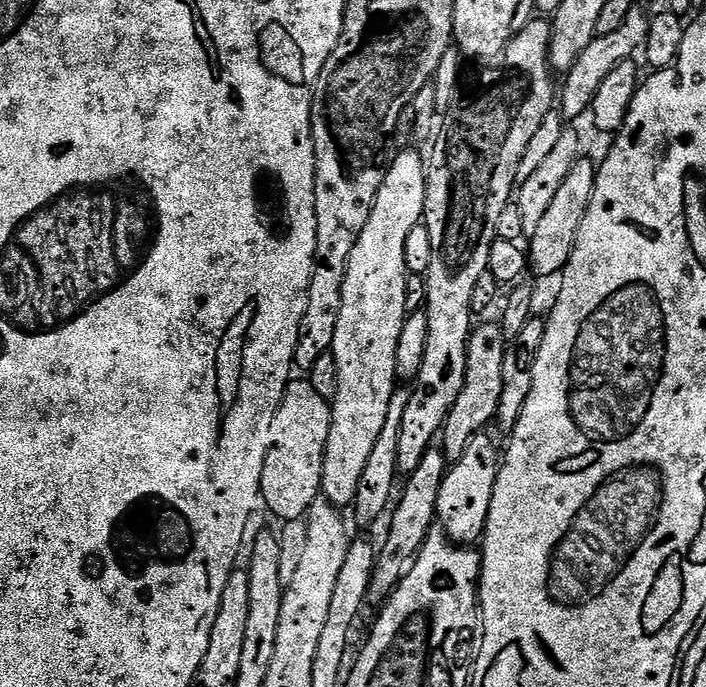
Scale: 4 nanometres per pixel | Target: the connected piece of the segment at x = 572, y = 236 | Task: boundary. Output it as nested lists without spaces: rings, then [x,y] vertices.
[[[581,158],[570,166],[570,174],[562,182],[558,195],[550,202],[544,217],[538,221],[538,230],[530,237],[527,245],[527,255],[530,257],[530,268],[540,276],[552,276],[563,273],[568,264],[570,254],[574,250],[574,242],[578,238],[578,230],[582,226],[582,218],[592,201],[594,186],[596,185],[597,161]]]

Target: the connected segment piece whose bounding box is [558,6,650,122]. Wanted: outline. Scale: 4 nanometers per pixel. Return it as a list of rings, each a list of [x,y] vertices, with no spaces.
[[[638,6],[630,10],[630,14],[619,24],[618,30],[594,37],[590,46],[586,46],[586,50],[578,54],[578,62],[574,62],[572,69],[563,77],[564,88],[562,84],[558,92],[558,111],[565,121],[576,122],[572,120],[578,119],[583,112],[585,115],[591,109],[594,94],[598,94],[598,86],[602,86],[606,74],[610,74],[610,70],[618,66],[618,62],[633,59],[643,49],[644,40],[648,37],[649,19],[649,13],[644,13],[643,7]]]

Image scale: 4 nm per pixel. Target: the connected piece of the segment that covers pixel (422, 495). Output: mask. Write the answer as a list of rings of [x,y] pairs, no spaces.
[[[433,446],[422,454],[422,462],[413,472],[407,473],[405,482],[399,489],[391,509],[392,521],[388,524],[388,533],[384,536],[384,545],[379,545],[376,554],[374,574],[370,578],[370,590],[368,591],[368,604],[374,606],[383,605],[391,596],[392,591],[410,574],[414,568],[414,562],[418,562],[418,554],[430,534],[430,530],[437,523],[436,507],[438,506],[438,490],[442,490],[442,482],[446,478],[450,461],[444,457],[439,447]]]

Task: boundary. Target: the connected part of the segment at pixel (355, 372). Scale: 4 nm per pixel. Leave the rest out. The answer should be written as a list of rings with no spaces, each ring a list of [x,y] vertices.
[[[415,150],[399,152],[391,157],[384,181],[378,190],[374,210],[370,210],[370,222],[350,254],[346,270],[346,282],[342,286],[342,314],[338,314],[338,330],[334,330],[331,354],[338,362],[338,394],[330,402],[332,425],[324,451],[324,477],[320,483],[323,499],[337,506],[351,505],[358,494],[358,481],[362,470],[374,451],[374,442],[386,426],[386,414],[390,410],[390,398],[396,392],[398,381],[394,370],[394,350],[398,350],[398,334],[402,334],[406,315],[406,280],[409,274],[406,264],[406,238],[414,226],[424,219],[424,203],[428,189],[426,160]]]

